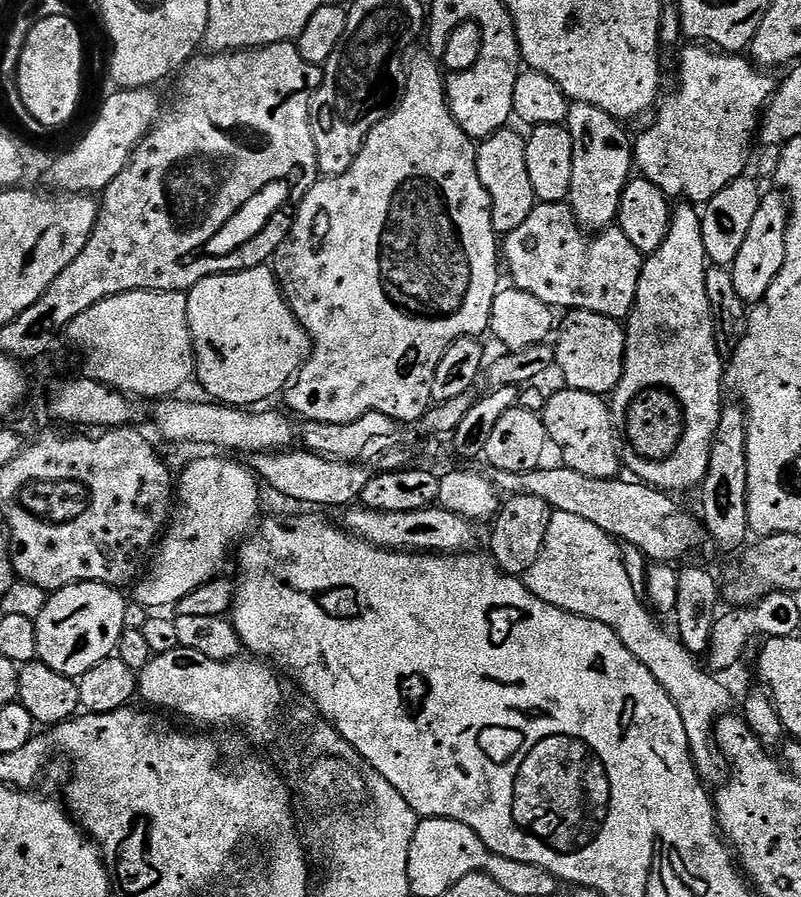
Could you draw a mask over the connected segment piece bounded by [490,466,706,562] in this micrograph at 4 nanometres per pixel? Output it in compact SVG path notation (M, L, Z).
M541 466L529 472L507 472L497 468L490 479L505 497L542 498L553 512L578 514L578 518L594 522L598 530L606 530L606 534L617 541L632 543L652 562L677 562L706 544L703 523L697 517L695 520L686 509L679 508L669 493L653 488L651 484L625 478L590 478L586 474L578 474L578 470L563 466Z

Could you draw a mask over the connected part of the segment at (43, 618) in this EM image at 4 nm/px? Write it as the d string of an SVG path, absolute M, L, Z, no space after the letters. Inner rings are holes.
M71 584L60 588L47 597L44 609L35 618L38 634L37 657L50 670L58 670L58 674L78 678L90 670L90 666L98 666L107 656L115 653L120 635L125 630L124 619L129 601L124 598L119 587L111 584Z

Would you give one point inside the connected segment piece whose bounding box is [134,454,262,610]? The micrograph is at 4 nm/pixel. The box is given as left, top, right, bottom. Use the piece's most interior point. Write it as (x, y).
(219, 499)

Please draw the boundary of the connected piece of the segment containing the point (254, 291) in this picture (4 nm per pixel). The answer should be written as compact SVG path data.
M261 266L251 268L245 272L227 272L221 276L211 276L202 282L198 282L194 287L188 289L188 325L192 331L192 345L196 351L196 371L195 379L200 379L200 384L209 392L213 401L223 405L233 406L260 406L263 400L268 400L271 396L276 396L285 391L293 383L294 377L300 371L300 365L308 359L310 351L310 341L308 331L301 328L299 322L296 321L296 315L290 310L290 306L284 300L284 294L280 291L280 283L276 281L275 271L271 267Z

